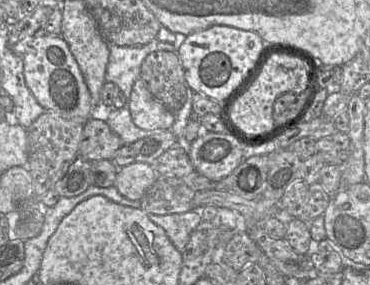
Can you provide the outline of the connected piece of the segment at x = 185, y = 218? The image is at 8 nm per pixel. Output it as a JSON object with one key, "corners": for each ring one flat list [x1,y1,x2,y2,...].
{"corners":[[199,210,181,214,147,214,148,218,166,232,174,247,181,253,187,245,193,230,202,221]]}

